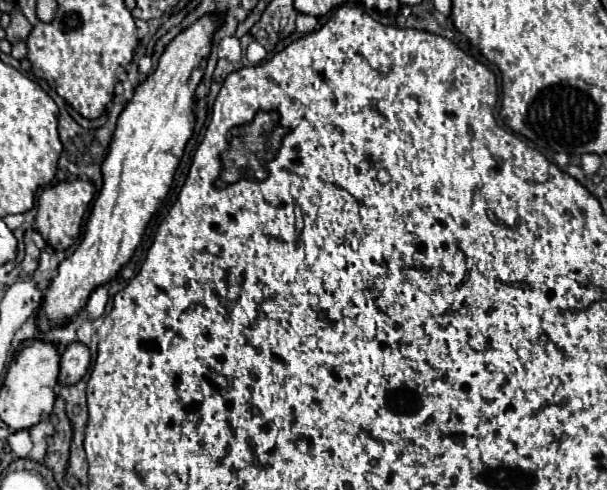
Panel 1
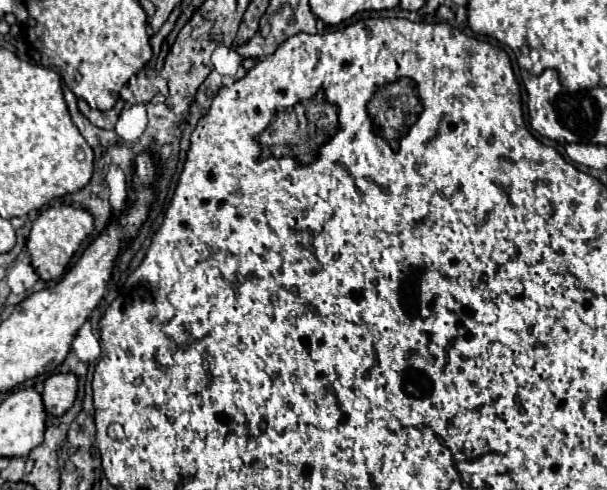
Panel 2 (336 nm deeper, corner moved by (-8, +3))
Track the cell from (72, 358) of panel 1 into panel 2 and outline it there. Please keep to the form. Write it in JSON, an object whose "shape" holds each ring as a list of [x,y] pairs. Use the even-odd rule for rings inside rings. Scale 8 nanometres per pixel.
{"shape":[[[52,374],[52,376],[48,376],[44,382],[44,390],[42,390],[44,410],[50,416],[60,418],[74,404],[76,390],[78,390],[78,384],[76,384],[74,374]]]}

